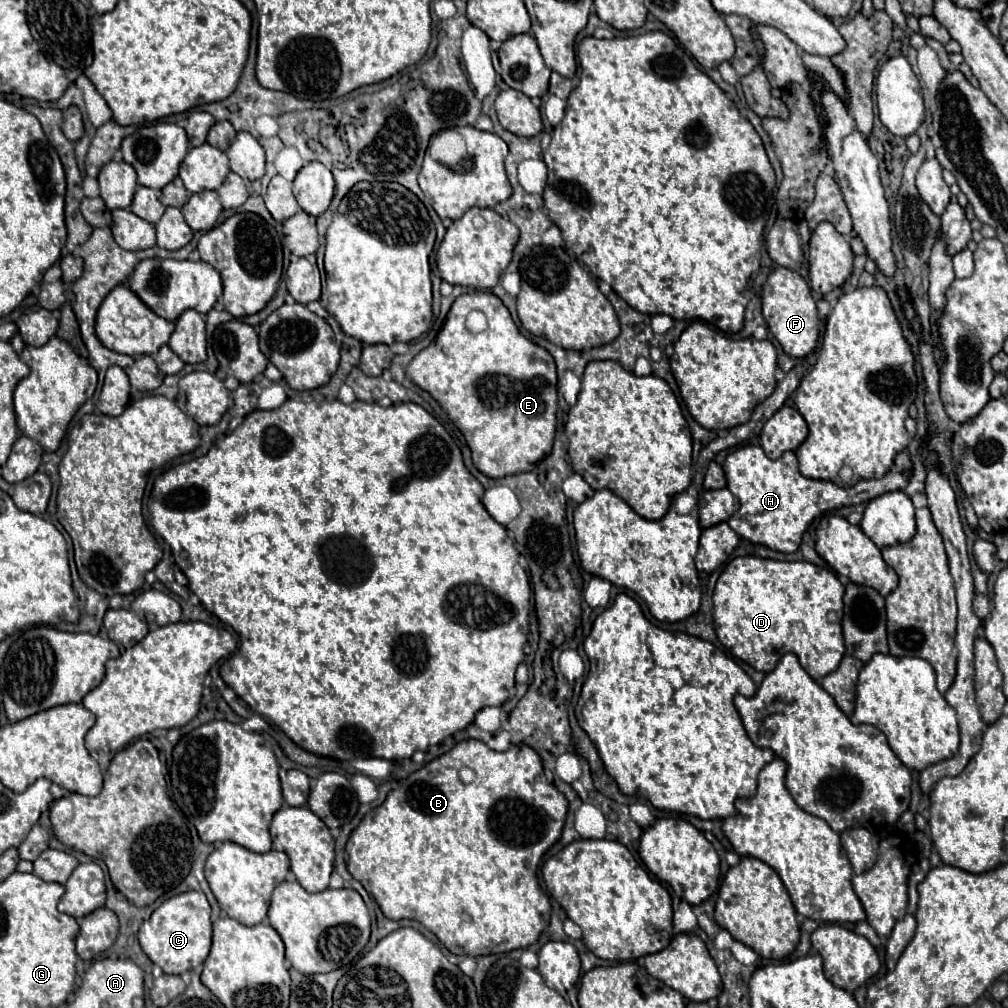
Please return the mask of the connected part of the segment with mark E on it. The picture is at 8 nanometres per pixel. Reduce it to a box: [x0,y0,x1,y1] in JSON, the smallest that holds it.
[406,291,558,479]

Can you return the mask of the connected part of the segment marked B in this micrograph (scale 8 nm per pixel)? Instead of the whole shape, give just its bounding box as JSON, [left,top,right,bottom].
[346,739,568,955]

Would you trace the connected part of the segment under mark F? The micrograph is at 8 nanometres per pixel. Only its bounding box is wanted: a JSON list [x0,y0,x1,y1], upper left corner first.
[762,267,820,359]

